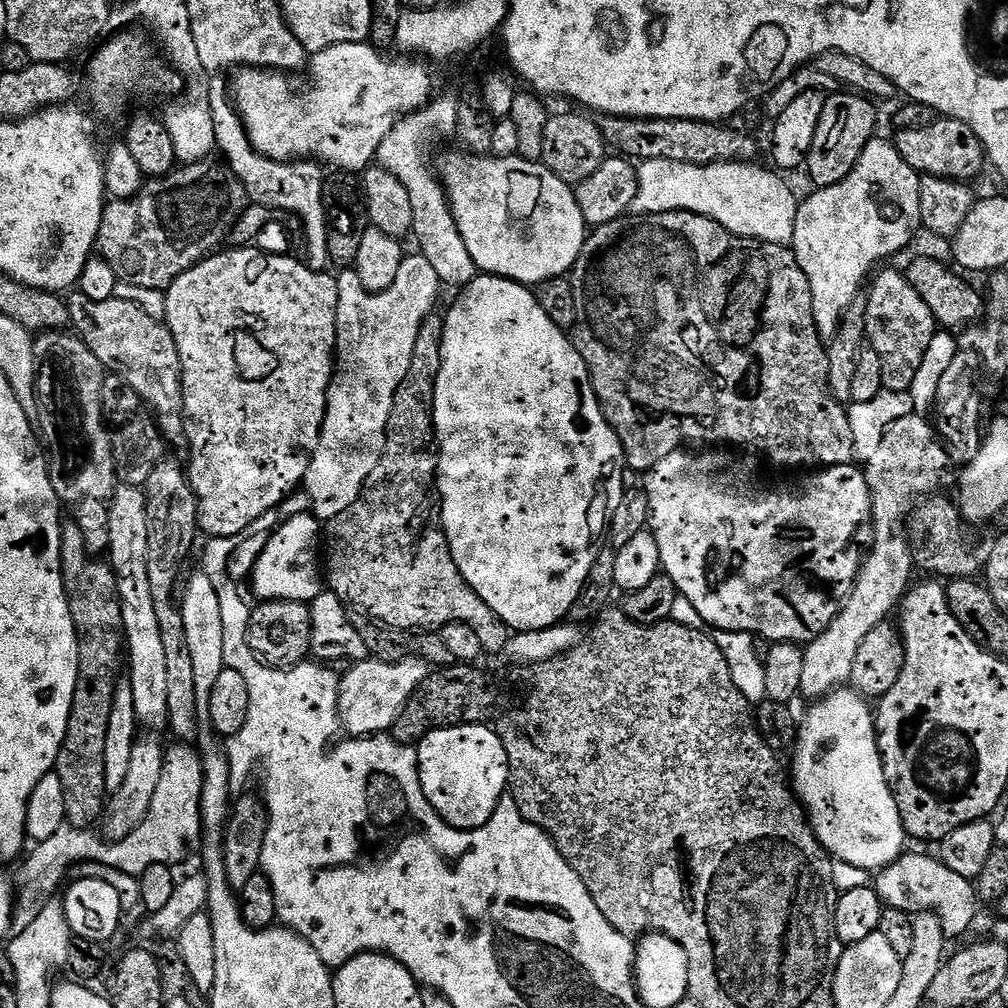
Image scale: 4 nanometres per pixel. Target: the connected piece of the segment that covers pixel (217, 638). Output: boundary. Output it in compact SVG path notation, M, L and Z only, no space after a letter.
M203 570L197 571L196 576L188 580L188 589L182 592L180 604L182 623L186 626L186 643L190 649L192 668L194 669L194 687L198 697L198 718L207 722L210 718L210 694L214 685L222 675L224 669L224 655L222 654L222 613L218 594L210 578L206 578Z

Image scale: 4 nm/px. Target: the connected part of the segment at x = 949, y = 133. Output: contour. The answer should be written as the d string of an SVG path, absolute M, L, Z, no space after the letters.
M938 118L930 126L914 130L900 130L895 133L894 143L898 154L915 172L923 176L937 176L940 179L972 182L983 168L986 168L986 153L978 134L966 126L966 122Z

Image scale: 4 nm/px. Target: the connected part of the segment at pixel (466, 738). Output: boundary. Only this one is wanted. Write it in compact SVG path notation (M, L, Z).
M463 724L457 728L443 728L442 730L434 730L430 734L426 734L426 738L421 740L416 748L418 754L418 762L420 763L420 781L422 782L422 790L426 794L426 798L432 804L432 809L438 813L443 820L450 825L451 828L459 828L461 830L471 830L480 828L494 814L494 810L498 806L498 802L509 791L510 777L508 774L508 755L502 746L500 736L489 727L488 724Z

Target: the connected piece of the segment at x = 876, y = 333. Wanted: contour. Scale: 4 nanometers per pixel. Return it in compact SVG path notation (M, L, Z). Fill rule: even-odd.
M884 272L876 281L873 279L872 292L867 293L868 309L866 310L866 340L878 354L878 362L882 362L882 382L889 392L912 392L912 383L918 374L918 366L922 366L922 358L926 354L926 346L936 337L938 325L930 306L922 302L922 294L910 286L907 275L900 272Z

